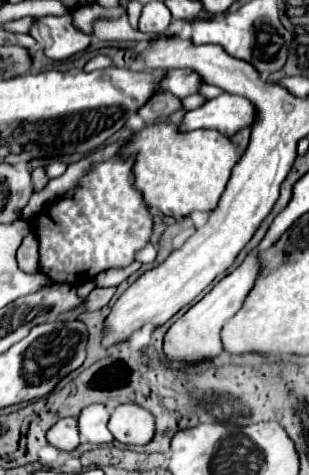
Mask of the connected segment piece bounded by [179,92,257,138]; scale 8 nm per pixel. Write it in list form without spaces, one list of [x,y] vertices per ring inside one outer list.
[[[223,92],[221,96],[207,100],[201,108],[189,110],[181,120],[179,128],[195,130],[201,126],[213,126],[223,136],[231,138],[239,130],[253,126],[255,118],[257,118],[257,110],[253,102],[249,102],[243,96]]]

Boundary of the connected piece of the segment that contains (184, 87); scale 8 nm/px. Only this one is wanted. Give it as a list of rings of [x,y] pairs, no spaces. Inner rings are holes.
[[[191,68],[167,72],[167,78],[165,78],[165,88],[171,94],[175,94],[177,98],[185,98],[185,96],[195,94],[201,84],[203,84],[201,76],[197,72],[191,72]]]

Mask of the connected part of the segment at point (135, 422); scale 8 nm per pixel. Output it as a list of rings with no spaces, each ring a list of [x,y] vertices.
[[[121,404],[115,408],[109,420],[109,430],[113,432],[115,440],[141,446],[151,442],[155,432],[155,420],[145,408],[137,404]]]

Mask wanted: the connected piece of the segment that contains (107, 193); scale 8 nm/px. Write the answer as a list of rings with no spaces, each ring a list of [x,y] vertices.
[[[119,156],[95,164],[87,176],[79,180],[79,184],[57,198],[51,206],[47,206],[37,220],[37,240],[39,240],[39,268],[47,276],[51,276],[57,284],[83,284],[87,280],[93,280],[99,272],[109,268],[123,268],[133,262],[135,250],[143,248],[151,238],[151,214],[147,210],[147,204],[143,202],[141,192],[133,186],[133,174],[131,174],[133,158],[123,160]]]

